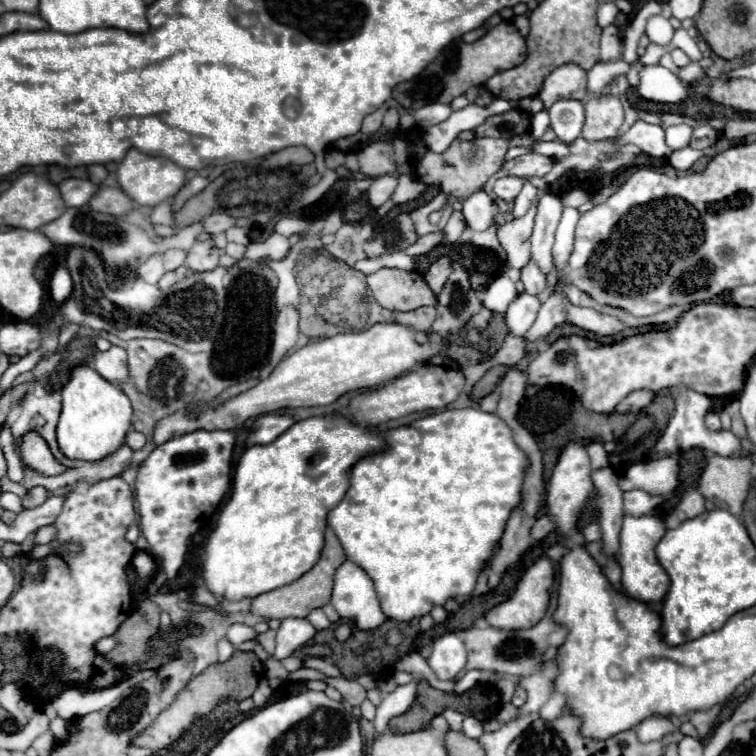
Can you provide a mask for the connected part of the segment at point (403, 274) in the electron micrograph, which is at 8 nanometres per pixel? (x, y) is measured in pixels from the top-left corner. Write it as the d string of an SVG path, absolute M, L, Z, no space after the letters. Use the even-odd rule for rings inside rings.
M382 267L368 275L368 287L374 299L394 311L412 311L424 305L436 305L436 297L426 285L424 277L416 271L400 271Z

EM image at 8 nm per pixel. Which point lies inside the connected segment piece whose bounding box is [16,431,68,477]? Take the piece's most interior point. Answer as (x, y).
(33, 450)

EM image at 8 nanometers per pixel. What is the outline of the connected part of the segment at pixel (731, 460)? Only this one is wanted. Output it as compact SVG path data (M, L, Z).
M708 455L700 473L698 491L716 507L722 505L732 515L740 515L752 481L750 467L750 457Z

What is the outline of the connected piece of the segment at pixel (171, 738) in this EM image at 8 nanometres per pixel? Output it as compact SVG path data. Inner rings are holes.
M234 651L234 655L226 661L226 663L214 663L208 669L204 669L200 675L192 677L190 683L176 695L176 699L172 701L172 705L168 709L164 709L150 727L146 727L142 733L136 735L136 739L132 741L138 747L148 747L152 751L158 751L162 747L168 747L170 743L174 743L196 719L200 719L202 715L210 713L218 701L234 697L238 701L250 697L260 681L260 669L264 675L264 667L262 661L254 655L254 653L244 653L244 651Z

